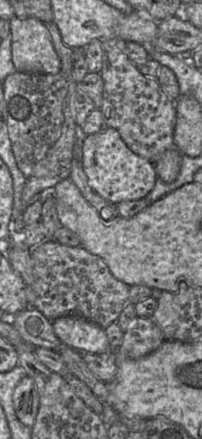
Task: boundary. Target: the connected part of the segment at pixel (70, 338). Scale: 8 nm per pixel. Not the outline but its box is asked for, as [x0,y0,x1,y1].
[52,316,112,354]

